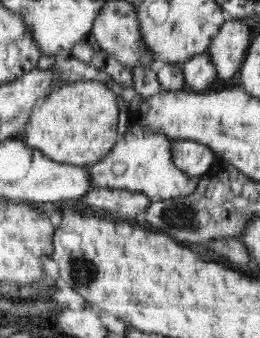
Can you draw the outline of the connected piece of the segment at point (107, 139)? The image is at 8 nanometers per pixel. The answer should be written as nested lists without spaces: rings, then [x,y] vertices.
[[[101,79],[65,83],[53,89],[48,96],[37,102],[37,105],[31,110],[25,128],[26,144],[31,148],[38,149],[45,157],[58,164],[89,167],[96,164],[99,160],[103,160],[114,148],[117,140],[120,139],[118,133],[120,110],[117,103],[117,95]]]

